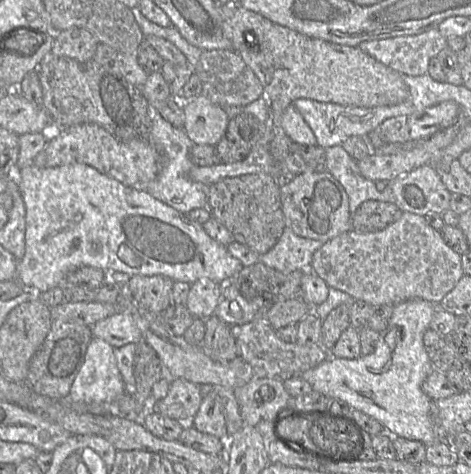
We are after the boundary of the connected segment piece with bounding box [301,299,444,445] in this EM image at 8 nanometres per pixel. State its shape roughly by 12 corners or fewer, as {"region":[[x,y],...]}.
{"region":[[394,305],[372,353],[301,377],[391,436],[439,439],[423,336],[438,305]]}

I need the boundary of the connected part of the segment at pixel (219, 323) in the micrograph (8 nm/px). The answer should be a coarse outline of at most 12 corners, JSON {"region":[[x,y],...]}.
{"region":[[215,314],[205,320],[202,349],[228,362],[239,357],[231,326]]}

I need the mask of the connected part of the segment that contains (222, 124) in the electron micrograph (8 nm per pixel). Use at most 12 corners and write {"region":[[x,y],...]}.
{"region":[[200,94],[182,102],[184,131],[215,146],[226,132],[226,110]]}

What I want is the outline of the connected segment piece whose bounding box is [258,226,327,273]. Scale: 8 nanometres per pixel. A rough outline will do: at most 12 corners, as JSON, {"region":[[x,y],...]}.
{"region":[[285,226],[258,262],[283,273],[308,270],[326,242]]}

